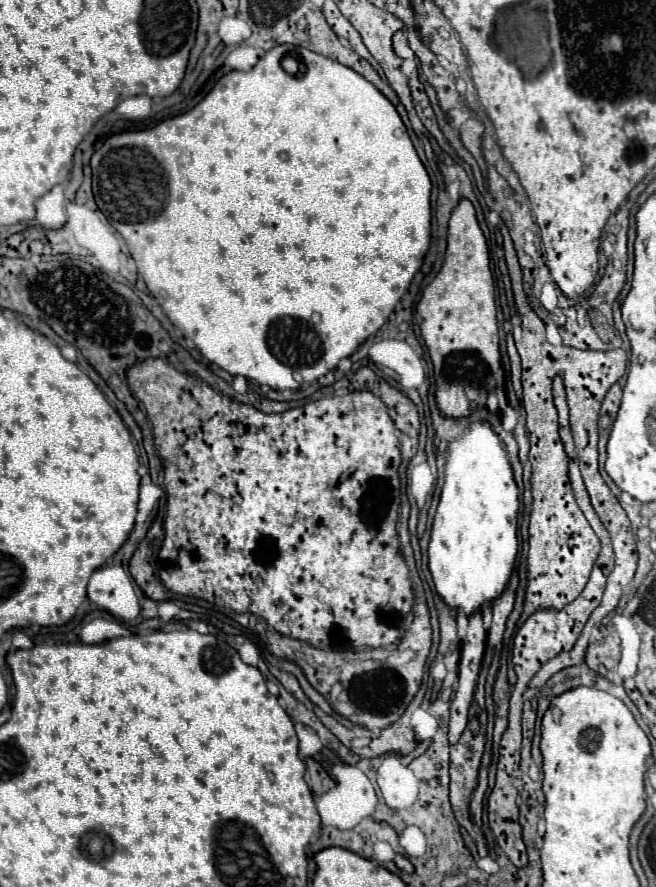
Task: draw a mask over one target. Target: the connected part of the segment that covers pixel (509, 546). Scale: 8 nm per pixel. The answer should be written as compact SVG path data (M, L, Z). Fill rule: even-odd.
M478 422L478 424L472 424L470 430L466 430L458 440L454 440L450 444L450 452L446 455L446 480L444 480L444 486L442 486L442 494L440 494L440 504L438 504L438 510L436 510L436 516L434 516L434 524L432 524L432 534L430 534L430 541L428 544L428 559L429 570L432 574L432 580L434 580L434 586L436 586L436 594L442 598L442 602L452 608L452 610L462 610L468 618L474 614L474 612L482 612L490 600L496 600L500 598L504 592L506 592L506 586L514 574L514 562L516 562L516 554L518 554L518 536L516 536L516 530L518 530L518 508L520 508L520 502L518 502L518 486L512 478L512 468L508 464L508 458L506 458L506 448L502 446L500 438L492 432L492 428L484 422Z

